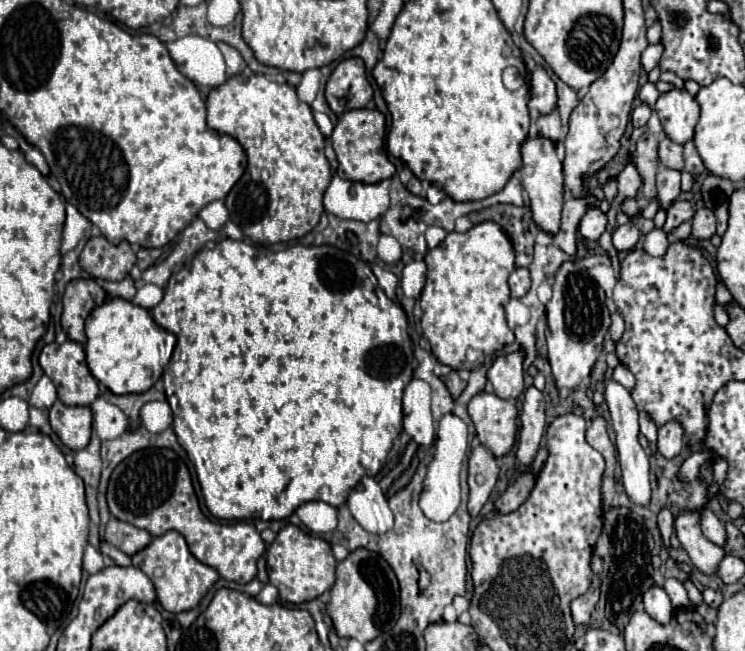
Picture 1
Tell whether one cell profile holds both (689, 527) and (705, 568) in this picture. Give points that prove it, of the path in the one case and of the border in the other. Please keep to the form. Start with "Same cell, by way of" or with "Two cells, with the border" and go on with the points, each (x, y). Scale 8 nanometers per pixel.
Same cell, by way of (699, 560)

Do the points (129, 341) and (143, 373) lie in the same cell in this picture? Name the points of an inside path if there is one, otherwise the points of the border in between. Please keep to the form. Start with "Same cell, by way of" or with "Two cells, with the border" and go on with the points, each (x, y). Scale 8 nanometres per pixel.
Same cell, by way of (146, 348), (141, 360), (136, 365)

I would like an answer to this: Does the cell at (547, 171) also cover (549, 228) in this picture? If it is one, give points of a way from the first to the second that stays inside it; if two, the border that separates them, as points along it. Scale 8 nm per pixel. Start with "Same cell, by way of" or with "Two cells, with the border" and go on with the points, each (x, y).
Same cell, by way of (546, 199)

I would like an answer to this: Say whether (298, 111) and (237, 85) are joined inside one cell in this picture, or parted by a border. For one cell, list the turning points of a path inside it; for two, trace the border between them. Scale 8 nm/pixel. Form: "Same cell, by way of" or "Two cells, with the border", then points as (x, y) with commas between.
Same cell, by way of (282, 99), (269, 96)

